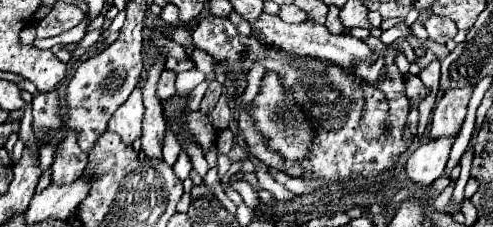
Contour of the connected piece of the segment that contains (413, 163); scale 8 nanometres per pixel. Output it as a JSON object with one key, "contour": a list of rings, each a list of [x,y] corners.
{"contour":[[[439,138],[439,140],[427,140],[425,144],[421,144],[407,160],[407,168],[405,168],[407,176],[421,186],[433,184],[445,170],[453,142],[455,140]]]}

